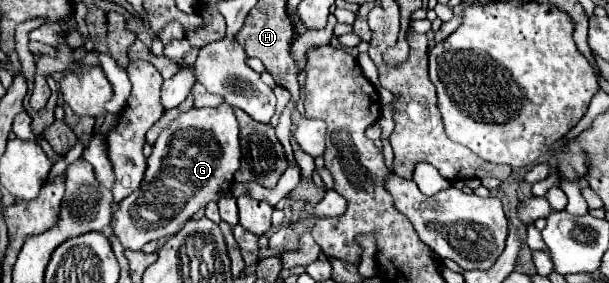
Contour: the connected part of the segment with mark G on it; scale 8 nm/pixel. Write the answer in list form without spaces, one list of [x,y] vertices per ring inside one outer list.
[[[227,102],[217,108],[191,108],[179,114],[155,140],[139,190],[117,204],[115,234],[123,248],[141,250],[151,240],[179,232],[207,202],[229,194],[239,160],[239,122]]]

